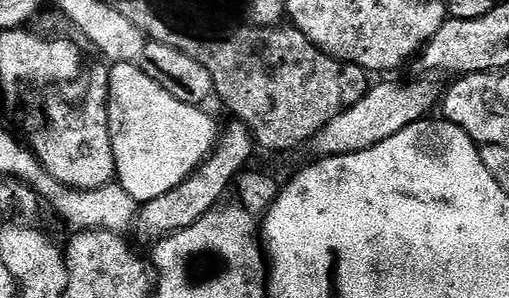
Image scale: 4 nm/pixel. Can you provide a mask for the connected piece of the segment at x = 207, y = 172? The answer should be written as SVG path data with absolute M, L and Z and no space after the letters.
M232 121L225 131L223 128L219 132L211 154L184 183L170 189L168 193L163 193L156 200L145 202L139 208L134 224L135 233L144 239L150 239L149 241L156 241L174 231L194 225L207 211L225 198L224 190L227 187L229 190L240 171L249 164L247 161L252 155L252 147L254 148L254 140L252 134L248 132L248 126L239 121Z

